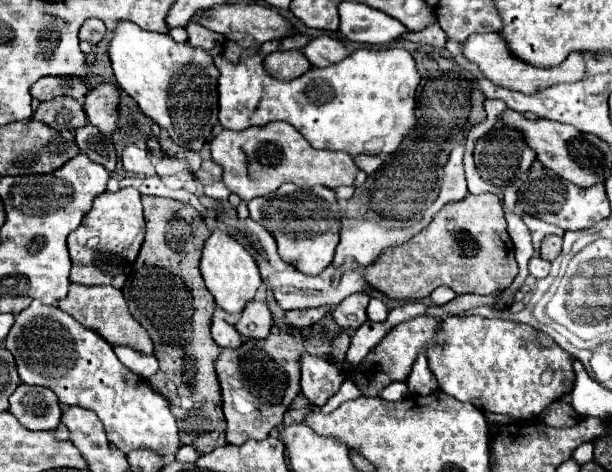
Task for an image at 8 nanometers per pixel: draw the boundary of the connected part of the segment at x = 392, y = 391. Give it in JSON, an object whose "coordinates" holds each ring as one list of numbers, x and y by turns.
{"coordinates":[[396,382,396,384,390,384,388,388,384,388,384,394,380,394,380,398,396,402,396,400,406,398,408,394,410,394,410,392,408,392,408,386,406,386,404,382]]}

